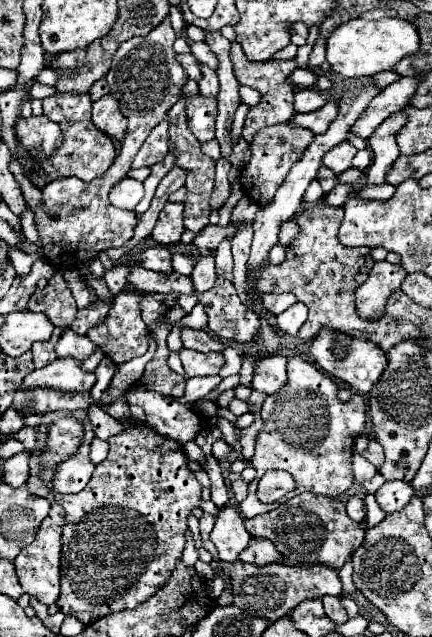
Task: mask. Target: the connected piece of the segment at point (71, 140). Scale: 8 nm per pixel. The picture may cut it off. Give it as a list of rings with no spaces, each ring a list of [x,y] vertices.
[[[56,93],[56,95],[46,97],[42,103],[44,103],[44,115],[60,125],[60,129],[64,133],[64,143],[40,167],[38,165],[30,167],[30,161],[26,163],[26,169],[32,171],[32,175],[30,175],[32,183],[42,189],[48,181],[52,181],[56,177],[74,175],[82,181],[92,181],[92,179],[104,175],[106,169],[116,159],[116,145],[112,139],[108,139],[108,135],[98,131],[94,127],[94,123],[90,121],[90,111],[92,111],[90,95],[88,93]]]

